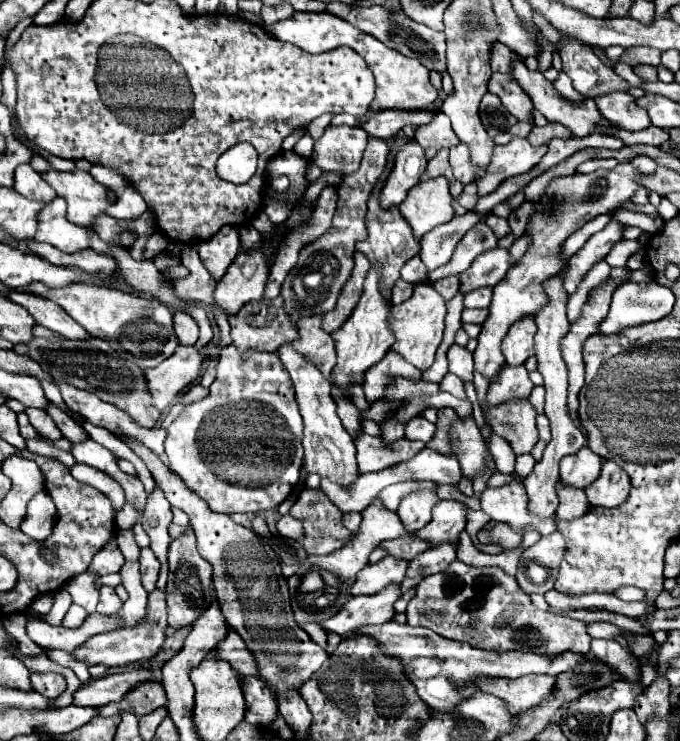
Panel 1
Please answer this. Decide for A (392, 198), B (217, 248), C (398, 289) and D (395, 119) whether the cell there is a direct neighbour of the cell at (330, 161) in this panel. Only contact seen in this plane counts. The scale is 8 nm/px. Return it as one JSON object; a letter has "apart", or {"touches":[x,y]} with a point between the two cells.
{"A":"apart","B":"apart","C":"apart","D":{"touches":[364,130]}}

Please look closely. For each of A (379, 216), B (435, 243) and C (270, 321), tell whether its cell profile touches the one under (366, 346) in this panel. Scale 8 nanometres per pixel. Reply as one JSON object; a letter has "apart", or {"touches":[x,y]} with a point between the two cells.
{"A":{"touches":[380,281]},"B":"apart","C":"apart"}

